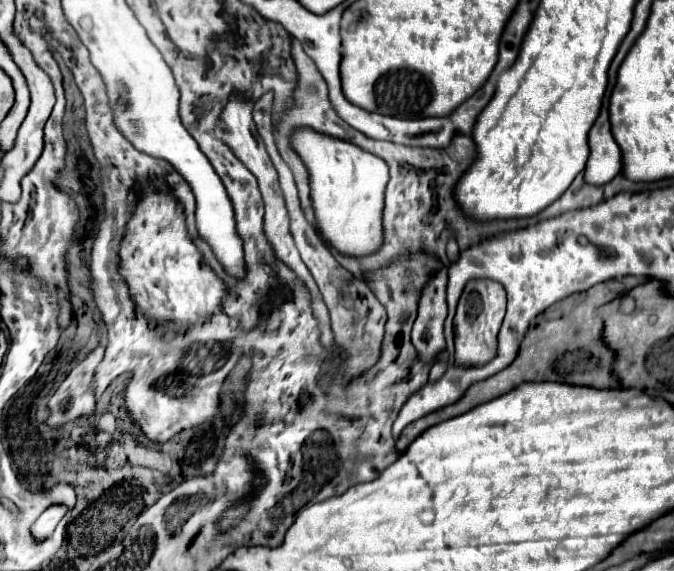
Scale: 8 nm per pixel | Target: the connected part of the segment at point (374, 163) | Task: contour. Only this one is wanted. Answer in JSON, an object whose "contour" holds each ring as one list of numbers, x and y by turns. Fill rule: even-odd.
{"contour":[[308,126,294,128,290,136,292,150,300,156,308,170,310,178,310,200,316,216,314,230,322,236,322,240,334,248,338,254,348,258,364,258,370,254,376,254,384,244,384,226,382,226,382,208,384,208,384,192,386,182,390,180,388,166,382,162,382,158,364,152,360,146,354,146,352,142,346,142,342,138,328,138,322,132,310,130]]}

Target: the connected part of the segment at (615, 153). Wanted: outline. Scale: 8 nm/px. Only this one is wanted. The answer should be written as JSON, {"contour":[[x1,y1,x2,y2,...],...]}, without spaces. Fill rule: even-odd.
{"contour":[[600,110,596,122,592,124,588,132,588,146,590,158,584,168,586,182,590,182,590,186,602,186,616,178,622,168,622,156,618,144,610,134,608,110]]}

